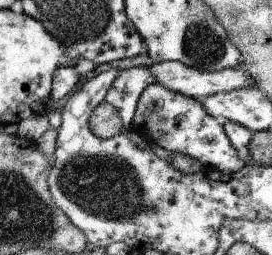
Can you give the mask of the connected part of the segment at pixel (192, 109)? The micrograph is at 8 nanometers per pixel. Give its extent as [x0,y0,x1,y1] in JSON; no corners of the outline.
[130,83,246,176]

